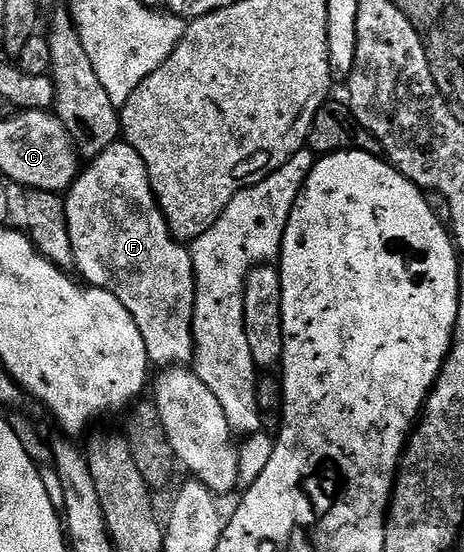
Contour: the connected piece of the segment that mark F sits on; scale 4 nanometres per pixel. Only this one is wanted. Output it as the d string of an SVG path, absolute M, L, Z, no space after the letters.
M116 142L104 149L75 177L75 183L71 185L65 196L63 215L65 217L69 253L71 252L72 258L75 259L76 270L84 276L82 279L92 288L100 288L109 294L113 294L117 298L117 302L121 302L121 306L125 306L125 310L135 319L135 326L139 329L139 339L145 352L147 348L148 354L159 363L159 366L170 365L174 361L171 359L175 356L175 336L171 333L171 311L174 310L175 303L179 300L179 272L190 273L192 271L191 262L188 257L188 249L167 231L167 223L154 202L154 197L151 194L151 183L147 180L147 171L137 152L130 148L126 142Z

